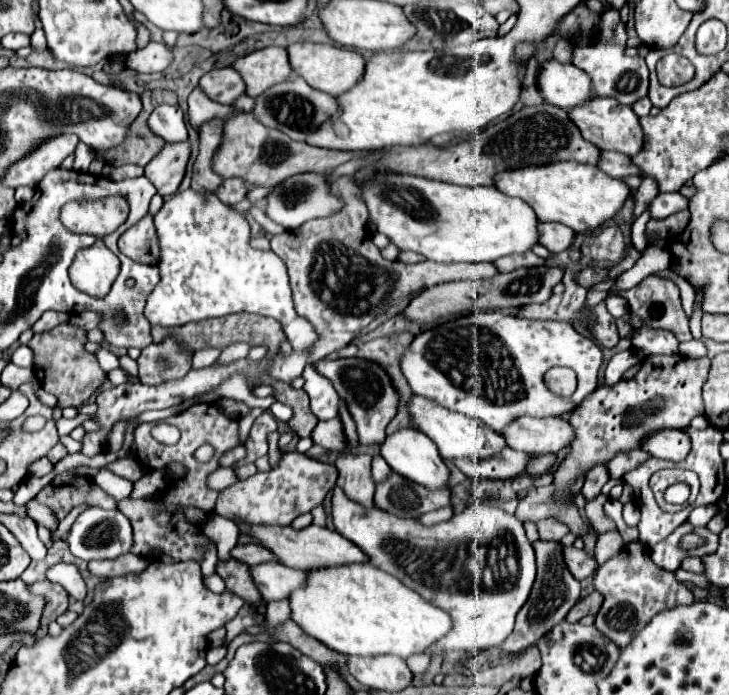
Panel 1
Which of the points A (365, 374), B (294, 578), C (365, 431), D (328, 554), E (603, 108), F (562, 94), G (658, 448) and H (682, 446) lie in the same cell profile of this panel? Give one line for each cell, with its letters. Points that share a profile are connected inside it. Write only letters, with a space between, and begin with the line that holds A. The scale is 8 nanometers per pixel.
A C
B
D
E
F
G H

